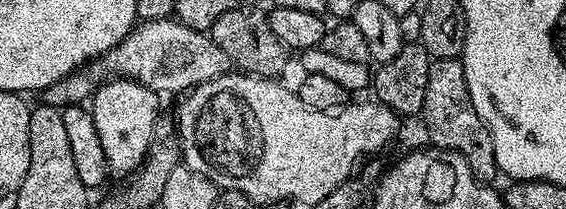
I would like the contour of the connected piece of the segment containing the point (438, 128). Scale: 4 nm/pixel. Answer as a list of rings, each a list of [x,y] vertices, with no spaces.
[[[453,57],[434,58],[429,67],[429,83],[425,86],[425,103],[421,114],[423,125],[427,128],[427,137],[436,149],[451,149],[460,153],[475,172],[475,176],[484,183],[494,182],[497,177],[493,139],[483,120],[469,99],[469,87],[465,83],[465,71],[462,60]]]

